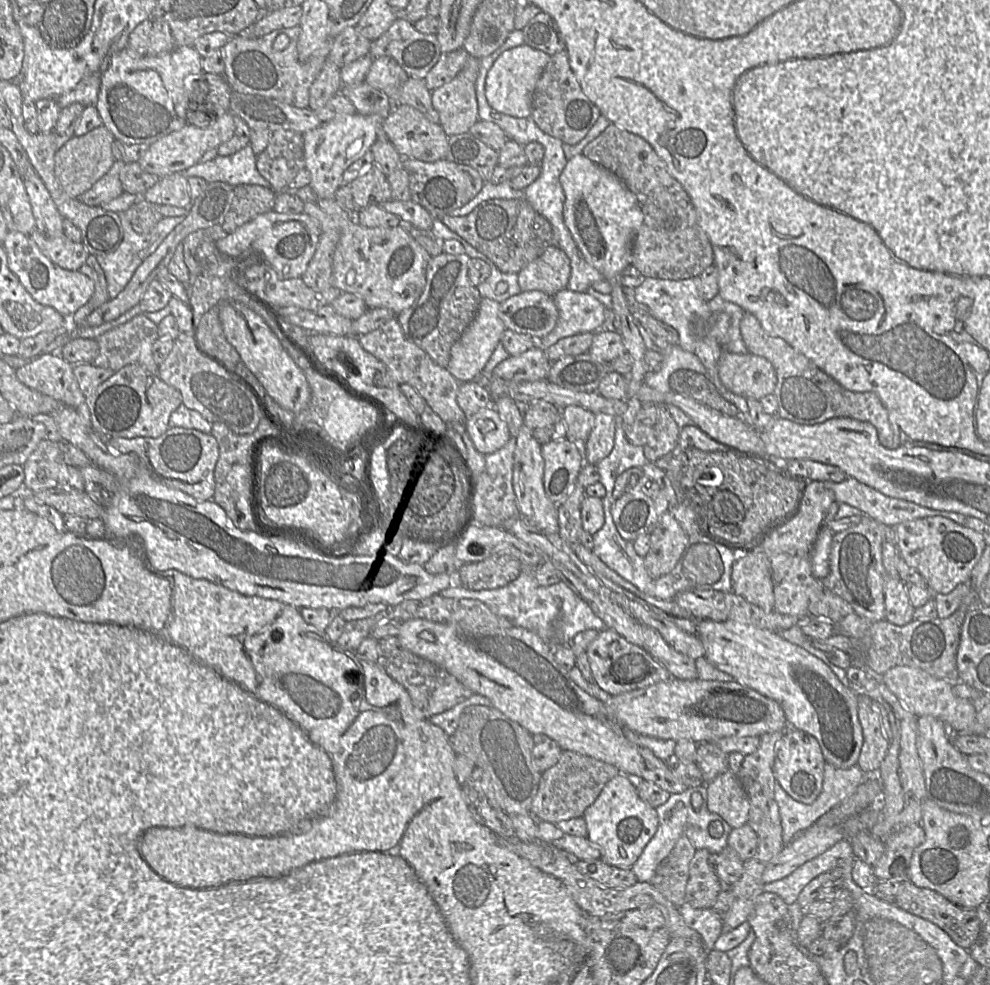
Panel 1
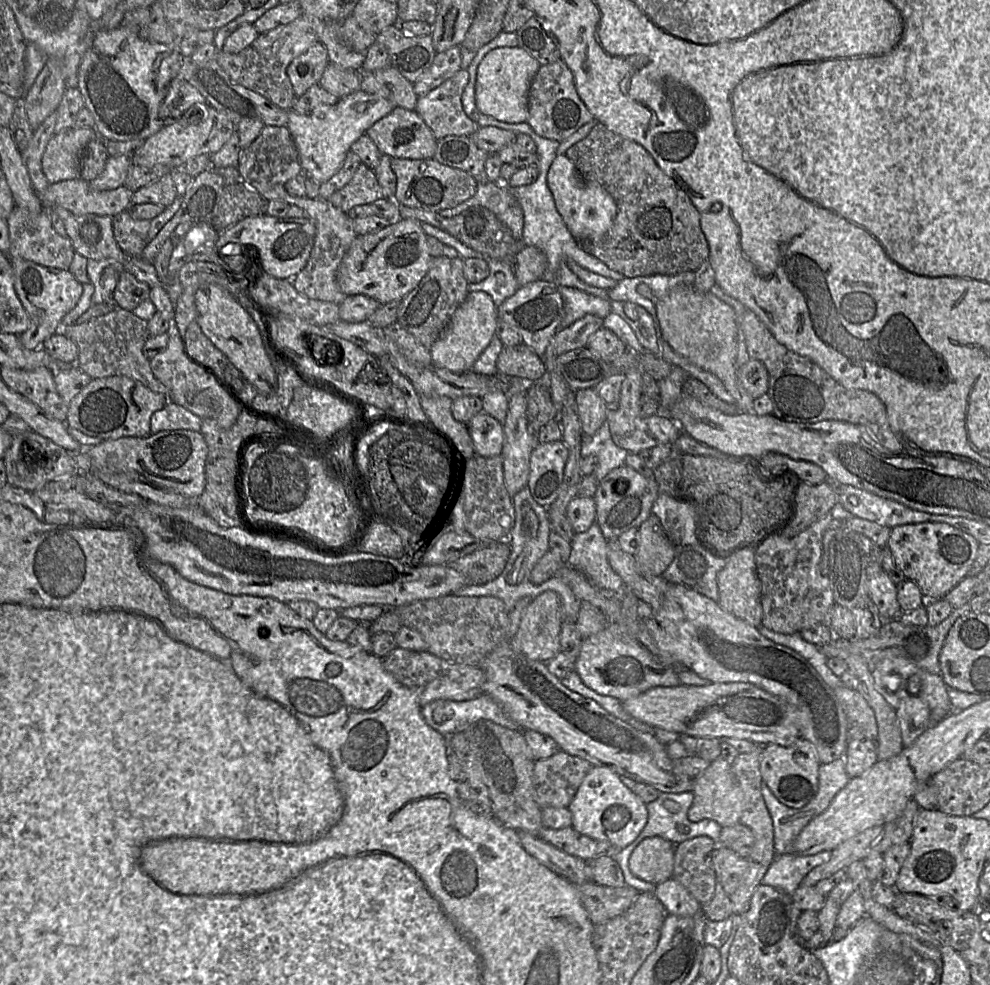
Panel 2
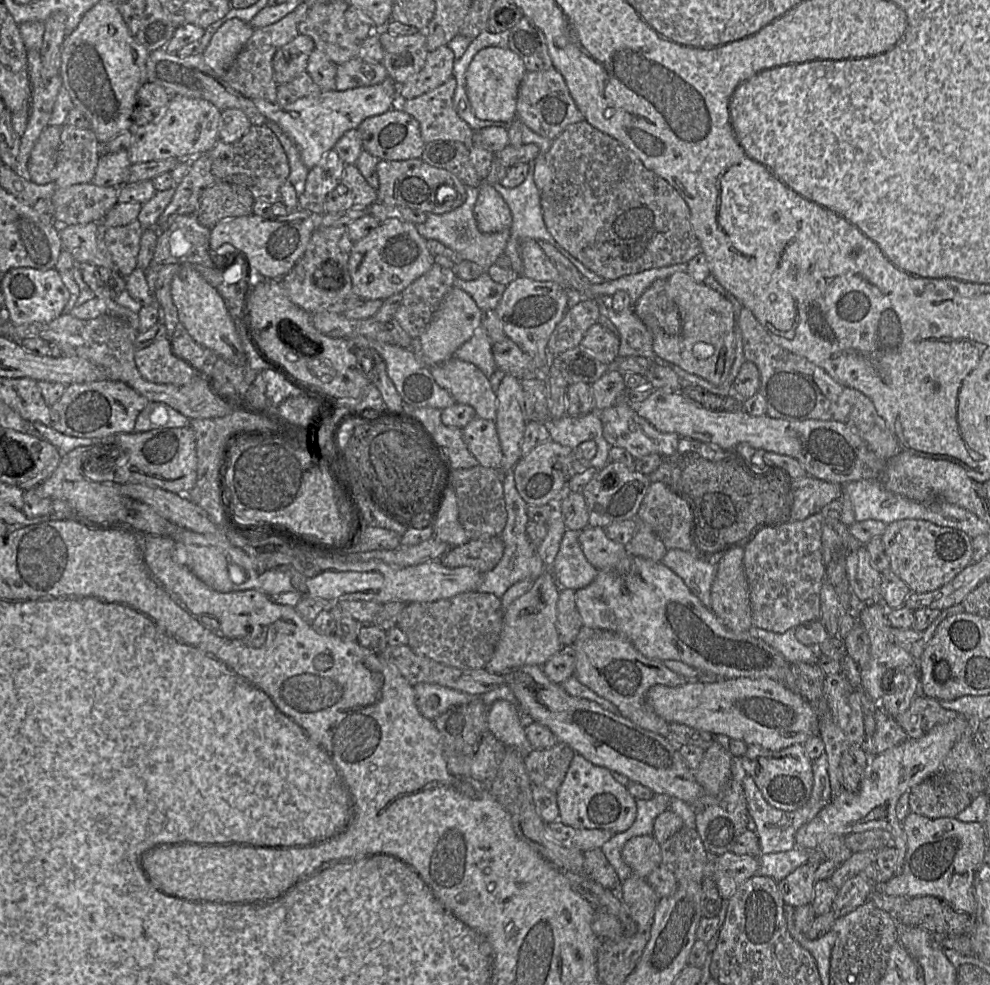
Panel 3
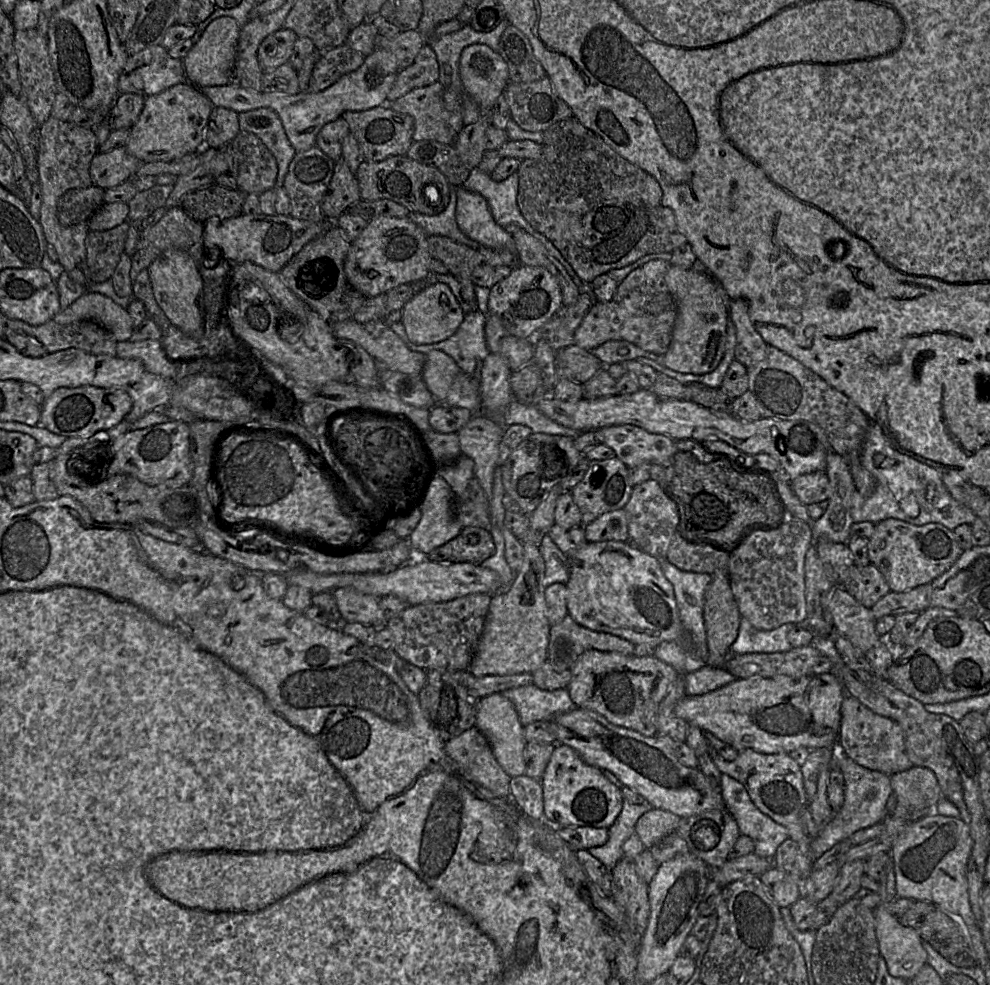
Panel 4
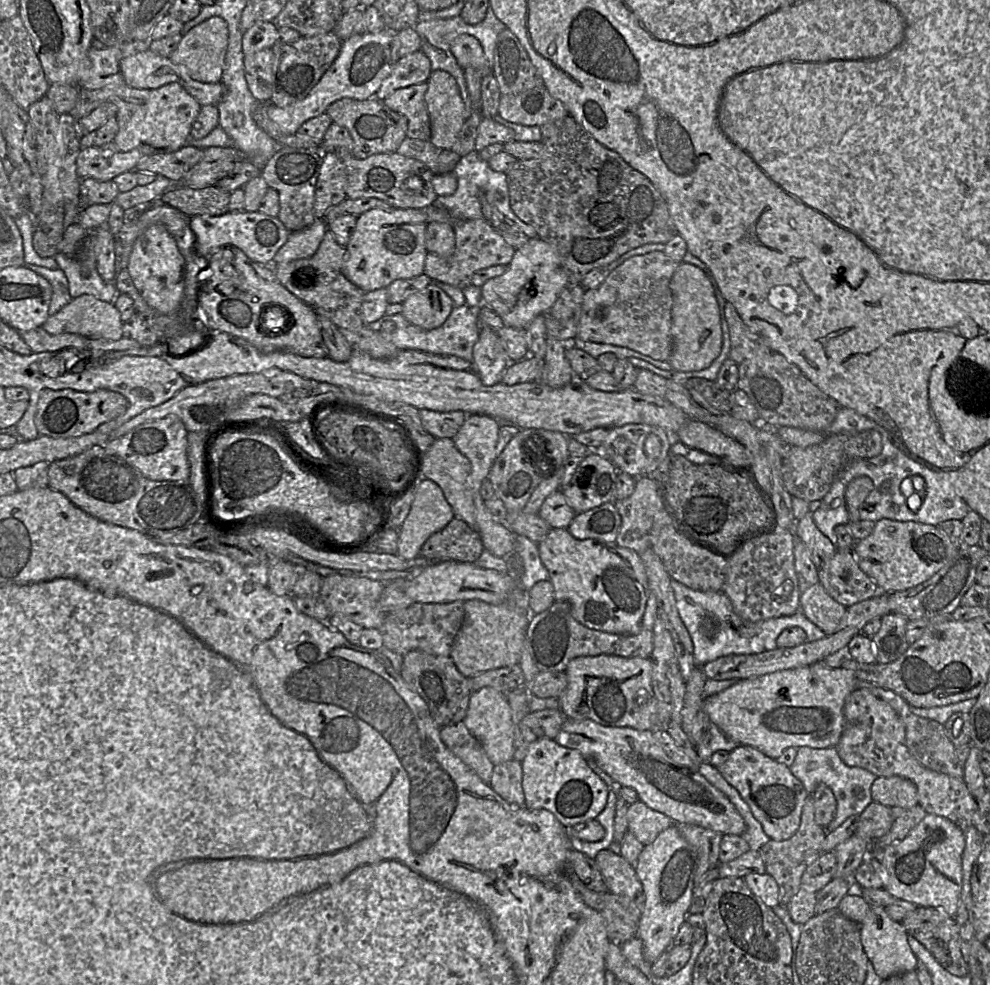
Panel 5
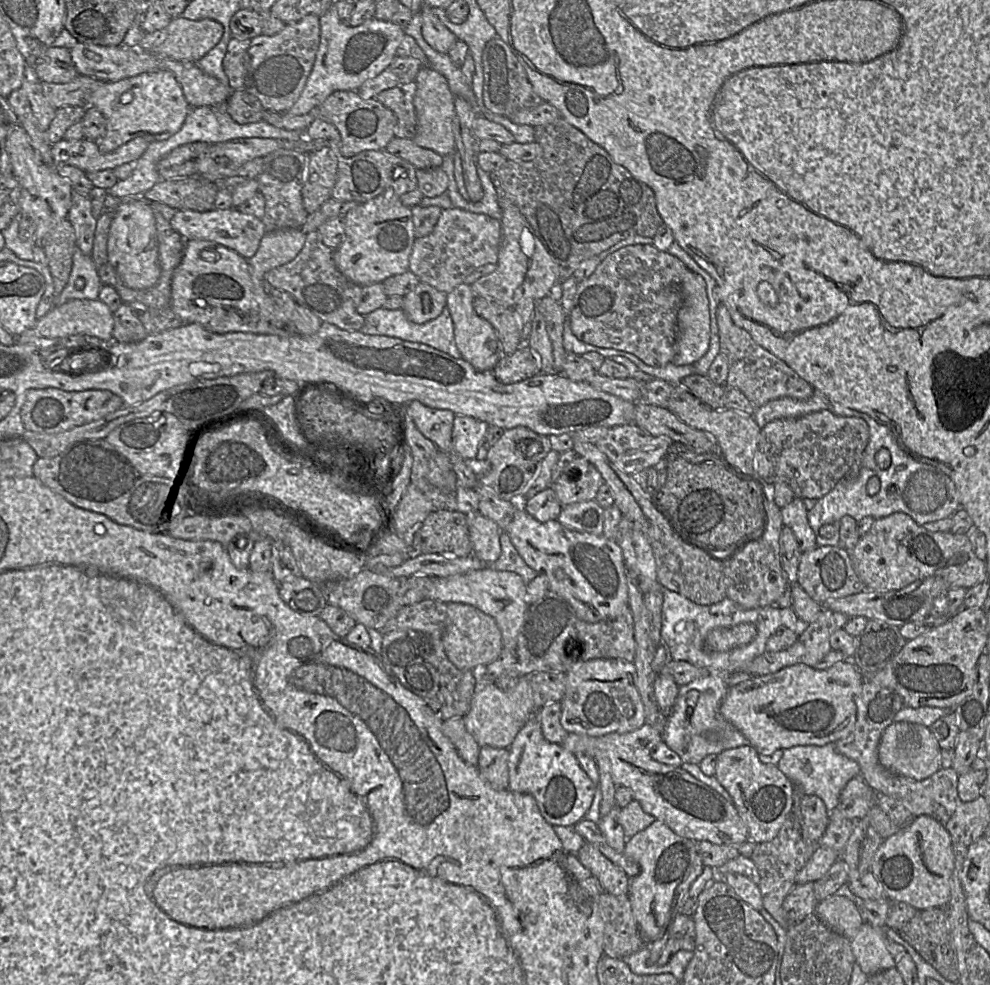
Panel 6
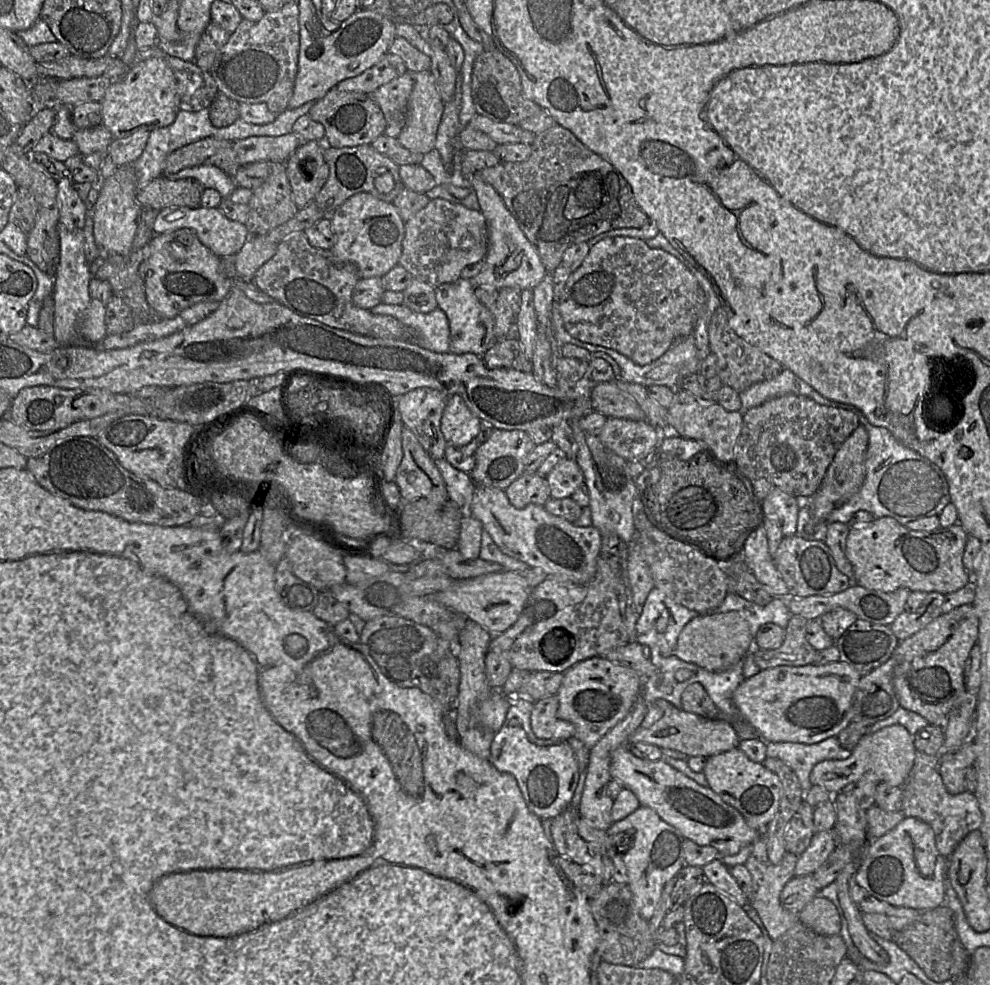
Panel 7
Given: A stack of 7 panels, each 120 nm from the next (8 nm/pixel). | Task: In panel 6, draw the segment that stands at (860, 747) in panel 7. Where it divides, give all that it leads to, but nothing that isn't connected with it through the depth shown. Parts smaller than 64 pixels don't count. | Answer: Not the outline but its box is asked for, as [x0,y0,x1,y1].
[878,721,941,780]

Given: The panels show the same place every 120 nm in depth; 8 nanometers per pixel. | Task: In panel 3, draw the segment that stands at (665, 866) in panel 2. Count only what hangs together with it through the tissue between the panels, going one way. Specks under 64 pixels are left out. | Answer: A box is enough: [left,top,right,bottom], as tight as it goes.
[621,835,662,879]

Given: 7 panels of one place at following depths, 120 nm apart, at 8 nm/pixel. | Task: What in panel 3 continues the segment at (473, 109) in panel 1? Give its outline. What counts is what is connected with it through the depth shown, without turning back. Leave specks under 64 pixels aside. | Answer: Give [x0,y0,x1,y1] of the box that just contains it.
[392,77,475,147]

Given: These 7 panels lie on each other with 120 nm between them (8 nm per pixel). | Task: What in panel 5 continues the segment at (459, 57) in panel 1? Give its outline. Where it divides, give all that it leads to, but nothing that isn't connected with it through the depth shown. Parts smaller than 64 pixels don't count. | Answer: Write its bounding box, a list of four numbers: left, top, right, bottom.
[374,51,431,101]

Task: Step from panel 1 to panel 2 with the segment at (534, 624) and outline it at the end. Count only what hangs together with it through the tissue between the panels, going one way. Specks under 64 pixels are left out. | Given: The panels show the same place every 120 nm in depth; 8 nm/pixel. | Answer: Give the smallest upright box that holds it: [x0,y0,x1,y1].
[454,486,581,622]

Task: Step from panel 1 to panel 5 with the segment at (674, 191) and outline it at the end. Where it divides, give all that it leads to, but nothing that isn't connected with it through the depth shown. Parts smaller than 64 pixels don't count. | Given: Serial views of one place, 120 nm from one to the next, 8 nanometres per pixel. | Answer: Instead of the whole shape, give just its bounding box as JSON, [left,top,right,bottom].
[505,115,679,285]

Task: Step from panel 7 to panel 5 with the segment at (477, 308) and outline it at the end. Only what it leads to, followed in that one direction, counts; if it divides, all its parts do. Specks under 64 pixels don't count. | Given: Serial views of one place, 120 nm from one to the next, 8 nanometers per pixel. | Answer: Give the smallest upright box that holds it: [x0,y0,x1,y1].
[472,326,509,386]

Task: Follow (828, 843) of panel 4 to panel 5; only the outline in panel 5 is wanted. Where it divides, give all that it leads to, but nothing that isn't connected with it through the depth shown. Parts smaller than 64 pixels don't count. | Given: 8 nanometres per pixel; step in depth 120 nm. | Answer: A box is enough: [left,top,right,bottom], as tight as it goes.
[789,747,877,832]

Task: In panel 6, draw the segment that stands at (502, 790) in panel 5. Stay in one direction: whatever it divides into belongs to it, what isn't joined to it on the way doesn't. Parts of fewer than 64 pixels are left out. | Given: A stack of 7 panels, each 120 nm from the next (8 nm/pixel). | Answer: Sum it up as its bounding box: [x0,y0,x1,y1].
[477,747,509,790]

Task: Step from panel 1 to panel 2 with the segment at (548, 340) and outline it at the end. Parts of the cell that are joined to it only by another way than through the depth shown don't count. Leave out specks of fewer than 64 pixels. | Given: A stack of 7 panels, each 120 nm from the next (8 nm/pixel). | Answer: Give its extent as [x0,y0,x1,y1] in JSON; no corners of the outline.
[558,286,610,329]

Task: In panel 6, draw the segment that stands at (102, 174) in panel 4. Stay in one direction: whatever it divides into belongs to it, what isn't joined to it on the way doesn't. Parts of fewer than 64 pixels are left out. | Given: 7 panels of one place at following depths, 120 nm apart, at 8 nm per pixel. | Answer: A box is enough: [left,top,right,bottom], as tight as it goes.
[51,138,149,172]

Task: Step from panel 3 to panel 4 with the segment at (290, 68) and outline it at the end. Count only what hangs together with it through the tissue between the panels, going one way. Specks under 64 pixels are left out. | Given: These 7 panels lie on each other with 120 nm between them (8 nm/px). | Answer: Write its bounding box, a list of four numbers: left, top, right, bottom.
[257,28,297,72]

